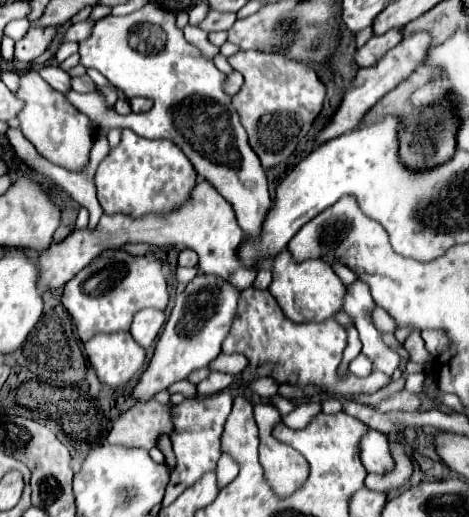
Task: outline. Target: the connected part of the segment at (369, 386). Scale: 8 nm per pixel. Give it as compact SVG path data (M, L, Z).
M249 287L241 291L237 313L233 317L227 339L223 341L223 353L243 353L249 361L247 369L241 373L245 383L261 377L271 377L275 383L289 383L293 387L319 387L323 393L333 397L349 397L355 393L375 393L387 385L390 377L374 370L366 379L355 375L339 377L337 367L341 363L343 349L347 347L347 331L335 321L327 319L323 323L293 323L289 321L275 297L269 291Z

